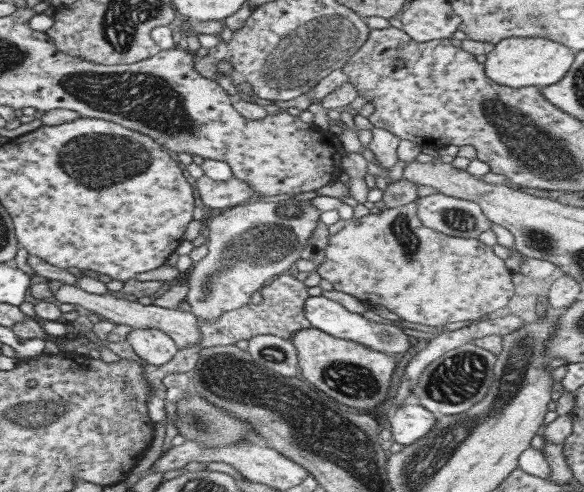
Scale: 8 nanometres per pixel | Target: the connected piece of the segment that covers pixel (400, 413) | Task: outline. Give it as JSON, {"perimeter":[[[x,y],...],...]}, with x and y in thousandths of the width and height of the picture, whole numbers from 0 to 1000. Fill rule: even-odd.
{"perimeter":[[[717,819],[676,825],[656,843],[666,858],[671,892],[692,907],[728,888],[748,860],[747,843]]]}

